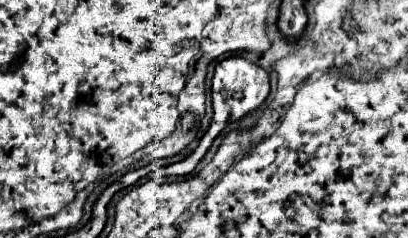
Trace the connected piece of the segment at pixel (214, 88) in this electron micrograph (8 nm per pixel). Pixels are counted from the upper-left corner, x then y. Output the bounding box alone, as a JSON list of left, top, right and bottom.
[159,58,269,176]

